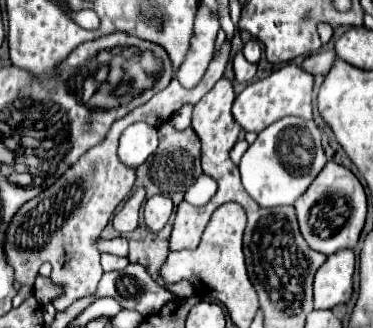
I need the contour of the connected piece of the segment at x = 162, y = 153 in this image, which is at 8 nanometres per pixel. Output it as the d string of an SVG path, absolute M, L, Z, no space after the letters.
M169 121L163 123L159 127L159 147L141 167L137 167L137 183L135 185L137 187L145 185L147 193L169 195L173 199L173 203L179 205L183 201L185 191L193 185L193 179L197 179L203 173L199 151L201 151L201 141L197 139L197 133L191 127L179 131L173 127L173 123L169 123Z

